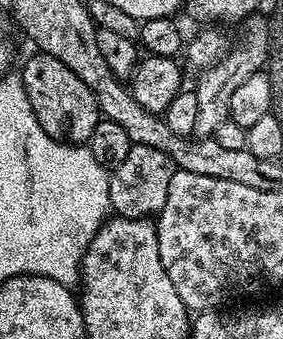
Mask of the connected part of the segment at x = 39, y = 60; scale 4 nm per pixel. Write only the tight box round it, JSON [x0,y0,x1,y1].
[21,53,101,145]

